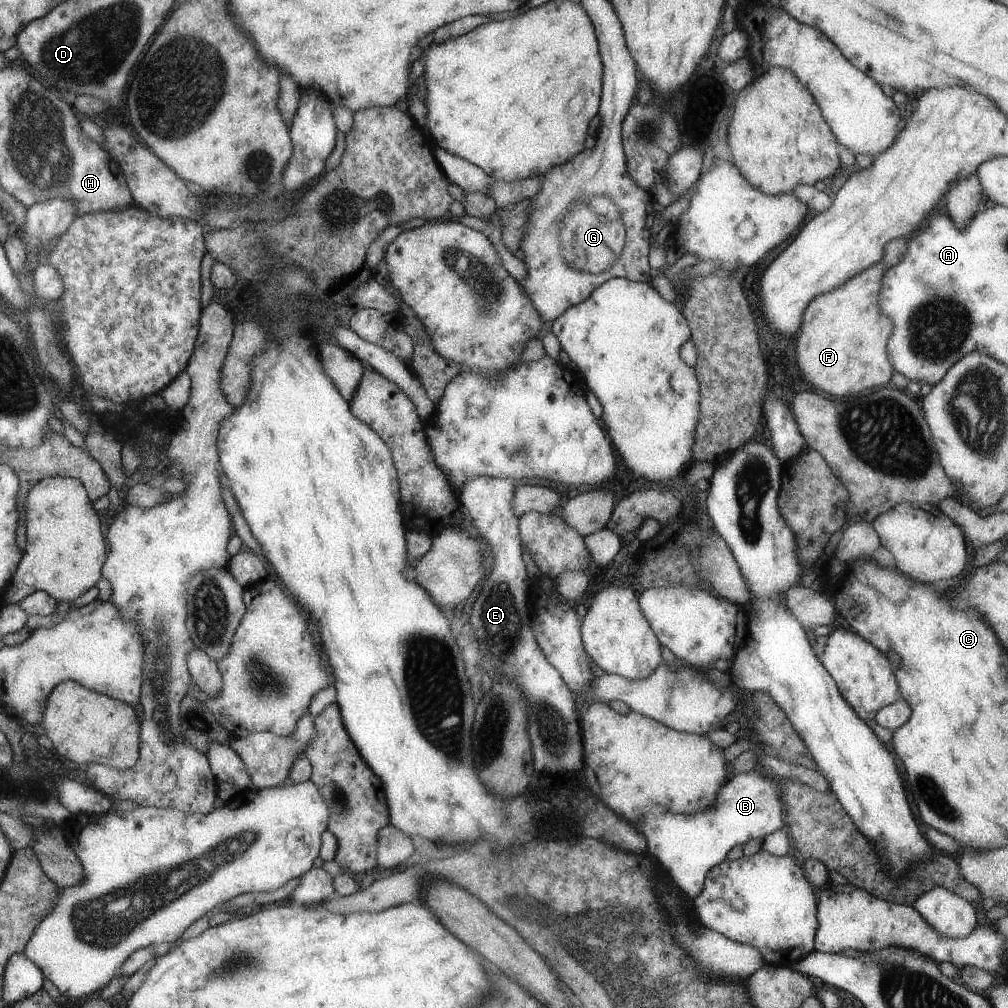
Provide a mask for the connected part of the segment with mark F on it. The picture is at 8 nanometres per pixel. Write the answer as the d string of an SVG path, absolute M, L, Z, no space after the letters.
M883 260L871 264L835 290L815 296L805 306L800 335L795 340L795 362L813 390L829 394L831 398L845 399L890 382L893 370L887 344L893 324L881 314L877 304L885 269Z

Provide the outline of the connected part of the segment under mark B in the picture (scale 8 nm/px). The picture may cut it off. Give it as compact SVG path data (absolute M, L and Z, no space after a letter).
M754 768L739 776L733 775L717 792L717 800L697 814L671 814L669 810L653 804L643 818L634 824L635 830L647 841L649 854L661 864L669 879L690 899L701 894L709 868L721 863L725 854L751 838L763 839L773 830L781 829L781 804L777 798L779 782L761 774Z

